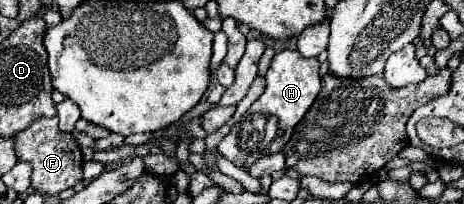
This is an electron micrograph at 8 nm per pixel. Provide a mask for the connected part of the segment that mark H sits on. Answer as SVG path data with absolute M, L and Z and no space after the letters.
M282 51L272 59L272 65L266 73L266 83L266 91L260 95L260 99L242 115L238 123L232 125L230 133L218 145L218 153L242 169L248 169L264 155L284 149L294 127L320 93L320 61L318 57L306 59L298 51Z

